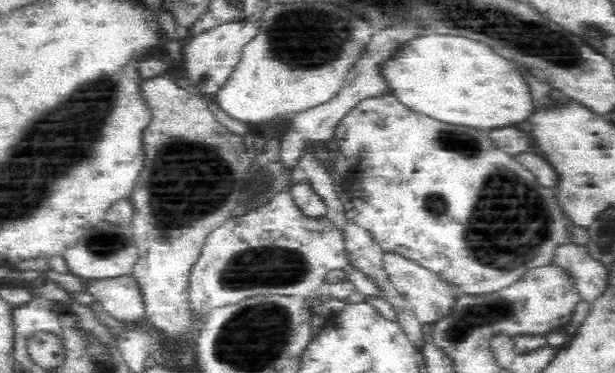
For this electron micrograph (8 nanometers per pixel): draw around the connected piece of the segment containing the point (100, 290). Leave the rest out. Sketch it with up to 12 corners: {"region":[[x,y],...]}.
{"region":[[130,275],[86,279],[106,314],[142,322],[143,304]]}

